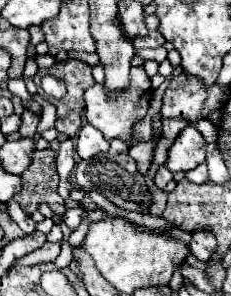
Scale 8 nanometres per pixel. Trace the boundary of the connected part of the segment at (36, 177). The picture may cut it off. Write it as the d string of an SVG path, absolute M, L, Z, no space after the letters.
M51 148L33 152L33 162L29 164L29 170L21 174L21 180L23 188L19 192L19 204L29 216L39 202L47 202L55 214L63 216L65 206L63 198L57 194L59 176L55 172L55 154Z

